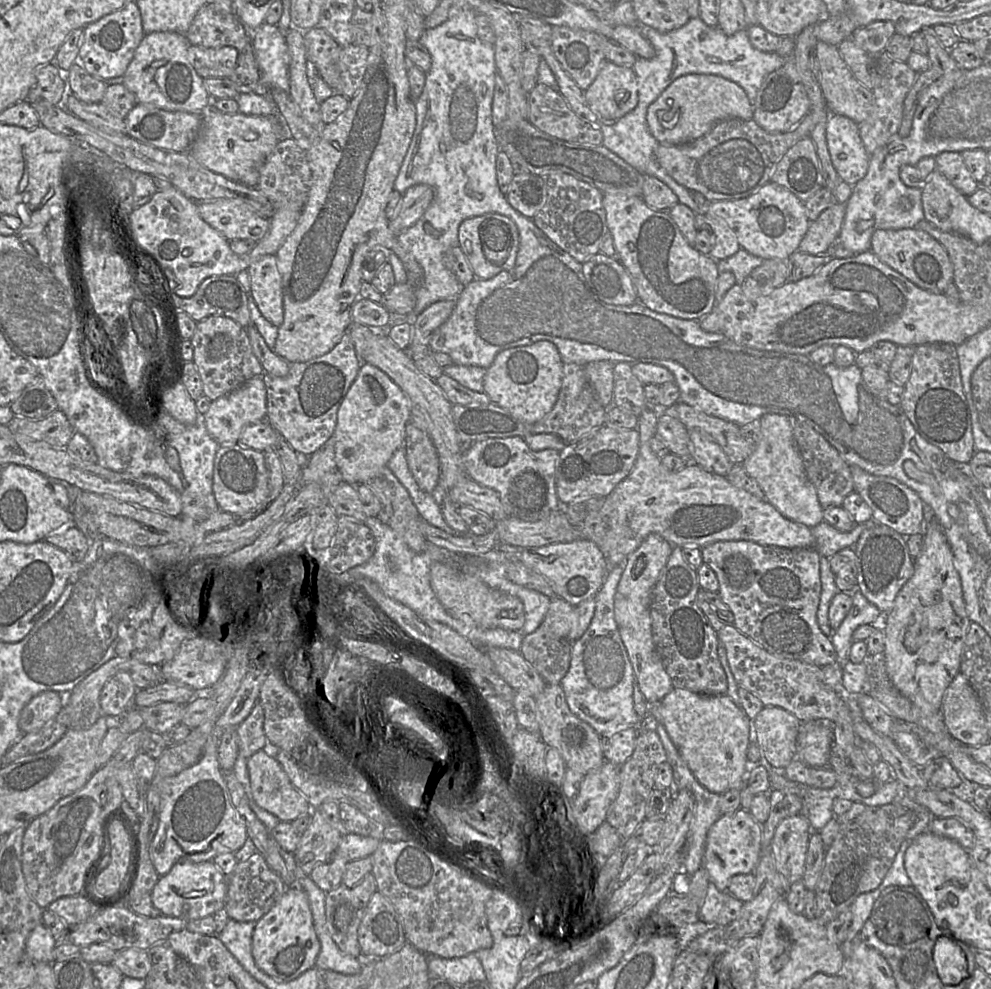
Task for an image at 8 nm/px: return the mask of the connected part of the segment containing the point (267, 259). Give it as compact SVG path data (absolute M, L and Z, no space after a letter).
M267 255L253 262L247 269L250 295L261 314L276 327L284 320L281 276L275 255Z

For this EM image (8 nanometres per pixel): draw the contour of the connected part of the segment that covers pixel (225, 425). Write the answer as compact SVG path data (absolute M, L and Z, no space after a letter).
M263 376L254 377L230 393L212 401L209 410L202 415L202 422L208 434L219 446L238 443L242 430L251 424L266 420L267 391Z

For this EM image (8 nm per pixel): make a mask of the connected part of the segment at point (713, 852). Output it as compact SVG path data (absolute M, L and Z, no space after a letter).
M739 809L734 814L722 815L711 827L706 839L703 866L710 884L727 892L729 881L740 874L751 874L762 855L762 825L748 810Z

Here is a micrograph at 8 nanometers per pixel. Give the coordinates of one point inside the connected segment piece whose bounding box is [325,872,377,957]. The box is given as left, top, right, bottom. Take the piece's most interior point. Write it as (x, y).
(344, 907)

